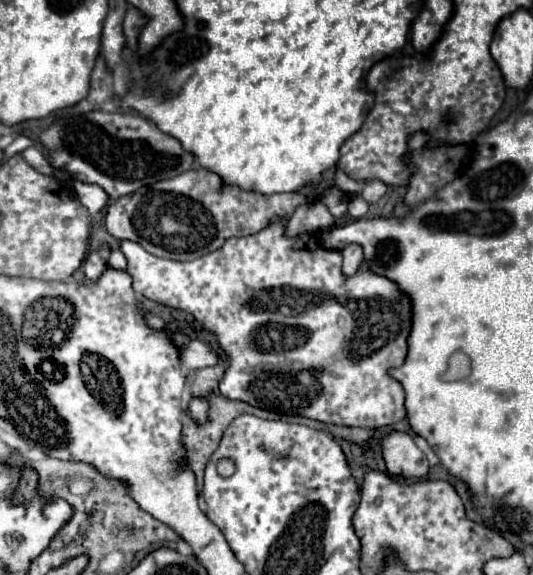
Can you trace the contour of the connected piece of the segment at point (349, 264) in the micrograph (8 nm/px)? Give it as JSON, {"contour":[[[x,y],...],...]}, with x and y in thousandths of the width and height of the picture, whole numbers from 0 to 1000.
{"contour":[[[655,424],[651,431],[640,435],[640,442],[644,442],[644,480],[666,477],[681,452],[681,431],[670,424]]]}

